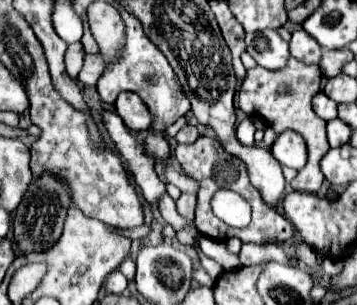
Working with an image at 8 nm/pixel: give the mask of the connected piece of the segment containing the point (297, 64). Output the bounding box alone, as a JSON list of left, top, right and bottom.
[240,57,330,193]

